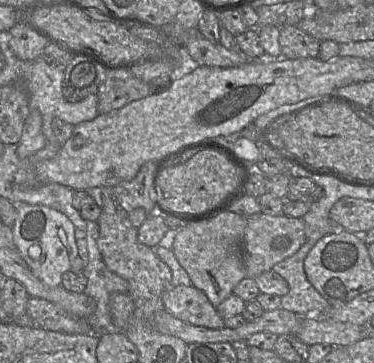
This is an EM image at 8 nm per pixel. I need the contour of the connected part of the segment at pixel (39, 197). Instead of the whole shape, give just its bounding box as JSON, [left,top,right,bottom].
[22,183,88,269]

